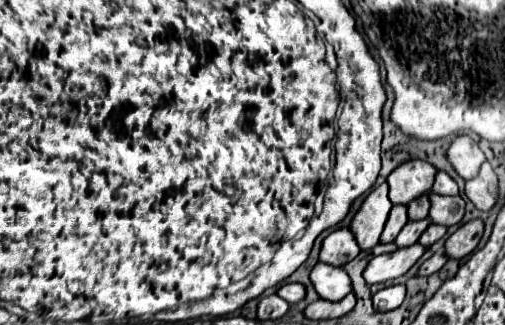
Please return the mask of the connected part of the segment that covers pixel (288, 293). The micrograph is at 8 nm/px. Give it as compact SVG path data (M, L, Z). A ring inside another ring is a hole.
M296 282L284 284L276 294L280 298L284 298L288 304L296 304L296 302L300 302L304 298L304 286L302 284L296 284Z

